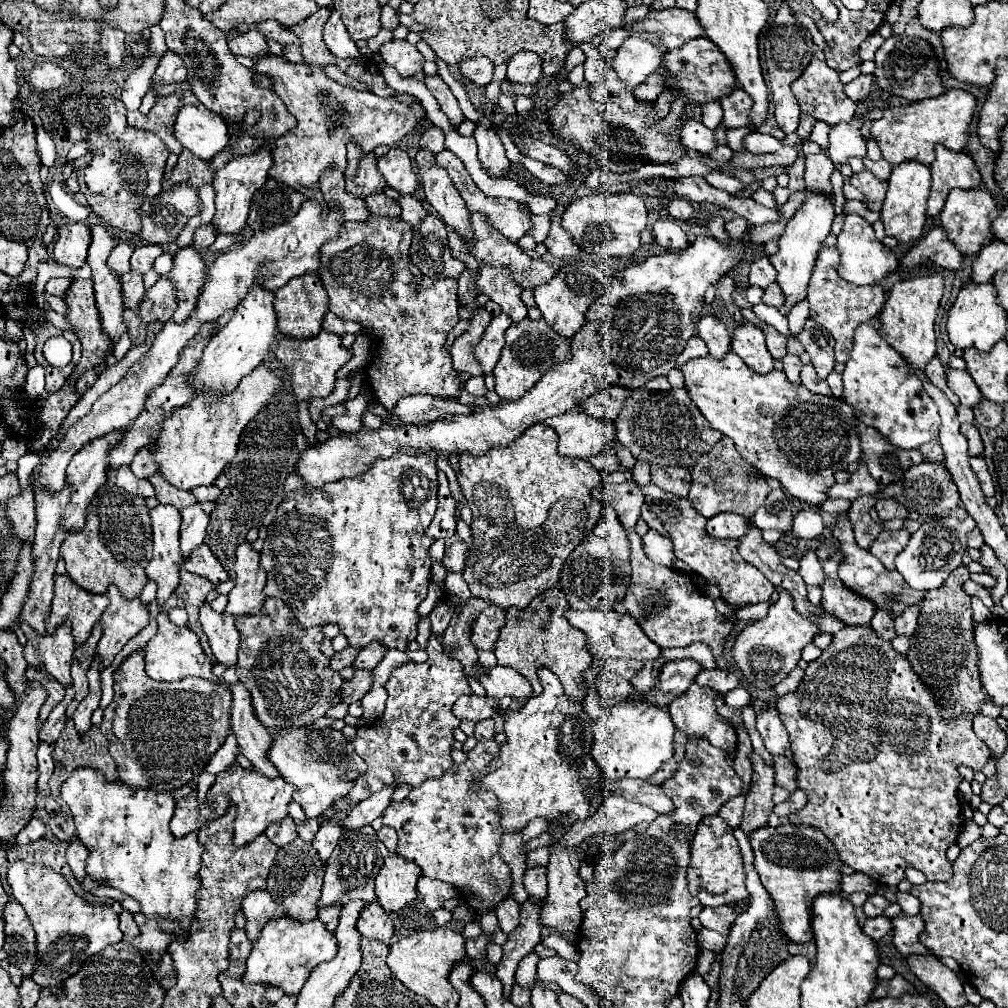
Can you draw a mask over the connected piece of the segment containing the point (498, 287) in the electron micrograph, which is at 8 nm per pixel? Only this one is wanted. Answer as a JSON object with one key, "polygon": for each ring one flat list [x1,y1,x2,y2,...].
{"polygon":[[480,266,478,274,480,276,476,278,476,286,480,288,480,292,488,296,492,302,496,302,502,308,502,312,512,318,514,324,526,318,528,308,520,300,522,288,510,282,510,276,506,274,506,270,494,270,492,266]]}

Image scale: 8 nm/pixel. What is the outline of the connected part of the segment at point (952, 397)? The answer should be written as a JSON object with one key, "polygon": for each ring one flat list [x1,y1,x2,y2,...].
{"polygon":[[932,358,932,360,928,362,928,366,924,368,924,374,928,376,930,382,934,382,936,388,940,388,940,390,948,396,948,400,950,400,956,408,960,406,958,396,956,396,956,394,946,386,946,368,944,368,944,364,942,364,938,358]]}

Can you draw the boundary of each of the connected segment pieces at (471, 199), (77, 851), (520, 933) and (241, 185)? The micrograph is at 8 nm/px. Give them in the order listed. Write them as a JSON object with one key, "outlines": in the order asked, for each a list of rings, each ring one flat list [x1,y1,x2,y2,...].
{"outlines":[[[442,150,442,152,436,156,436,162,438,162,440,168,444,168,444,170,448,172,450,180,454,182,456,190,458,190,460,196,464,198,464,202,466,202,466,206,468,206,470,212,480,212,480,214,484,214,486,222,492,224,500,234,504,234,504,236,506,236,508,240,512,240,512,242,518,242,518,238,522,238,524,234,530,232,530,218,532,218,532,214,526,212,526,210,524,210,518,202,514,202,514,200,506,200,506,198,500,198,500,200,498,200,498,198,488,198,488,196,484,196,484,194,476,188,476,184,472,182,470,174,466,172,464,162,462,162,456,154,452,154,450,150]],[[72,840,68,850,66,850,66,862,72,868,72,872,74,872,78,882,82,882,84,876,86,876,86,872,84,872,86,858,88,858,88,850,82,846,82,842,80,840]],[[530,900,522,904,520,926,510,932,506,944,502,946,504,956,496,966,496,976,504,986,504,998,510,998,514,986,514,972,524,956,532,952,532,948,540,942,540,926,538,926,538,910,542,910,542,902,534,906]],[[260,142,260,150,256,154,238,156,238,158,230,160,230,164,226,164,218,172,214,172,212,186,214,186,214,194,216,194,216,214,210,224,216,230,216,234,236,234,246,226,252,196,268,180,270,166,272,166,270,150,264,142]]]}

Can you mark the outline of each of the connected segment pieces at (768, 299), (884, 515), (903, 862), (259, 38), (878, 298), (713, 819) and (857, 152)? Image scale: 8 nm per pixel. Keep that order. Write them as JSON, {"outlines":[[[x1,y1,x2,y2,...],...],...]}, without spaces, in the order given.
{"outlines":[[[774,282,770,284,766,290,764,290,764,296,762,296,762,302,768,304,768,306,774,306,774,308,780,308,784,304,784,294,780,290,780,286]],[[878,500,876,512,878,512,882,522,894,520,894,518,910,518,910,512,904,506,898,506,898,502,892,502,892,500]],[[846,626,844,630,836,632,832,636,830,646,822,650,822,654,814,662,808,664,804,680,798,686,798,690,778,700,778,710,790,734,794,762,798,768,798,788,802,788,808,794,808,818,790,818,792,824,804,824,822,830,824,836,834,844,840,860,846,866,870,876,878,884,898,886,898,882,906,878,904,876,906,868,920,870,932,882,944,882,950,878,952,864,946,860,946,850,956,842,956,836,960,834,962,828,960,800,958,800,958,784,962,782,962,776,958,772,958,766,968,766,974,772,978,772,982,770,982,766,990,756,988,746,972,730,972,716,962,716,960,720,940,718,940,706,936,704,932,692,926,686,922,686,922,682,918,682,910,662,906,662,906,656,896,654,890,642,882,642,882,638,876,638,874,630,862,626]],[[250,30,228,38,228,46,234,55,249,57,254,62,262,52,268,52,268,44,258,30]],[[834,246,822,248,816,258,806,300,810,302,810,318,816,320,820,326,824,326,836,340,834,362,844,364,854,344,854,330,860,324,874,320,880,314,886,298,880,286,854,286,854,284,842,282,842,278,838,278,838,272,834,270,836,264,838,264,838,250]],[[706,816,700,822,692,842,692,858,688,866,690,894,696,896,702,906,736,904,750,896,744,880,746,880,746,872,742,866,742,854,732,828,720,816]],[[854,118,830,130,828,156,832,158,832,162,846,164,848,158,852,156,866,158,866,142,862,140,860,126,862,126,862,118]]]}

